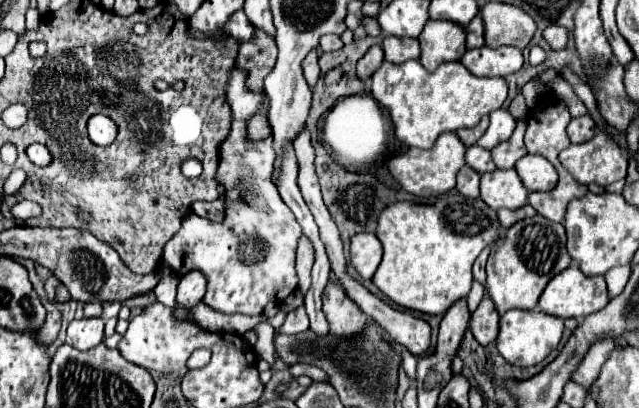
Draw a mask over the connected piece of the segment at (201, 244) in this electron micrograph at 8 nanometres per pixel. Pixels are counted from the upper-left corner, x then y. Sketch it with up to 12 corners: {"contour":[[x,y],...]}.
{"contour":[[232,67],[216,181],[224,221],[192,215],[164,247],[204,301],[260,315],[298,287],[302,233],[272,181],[270,109]]}

